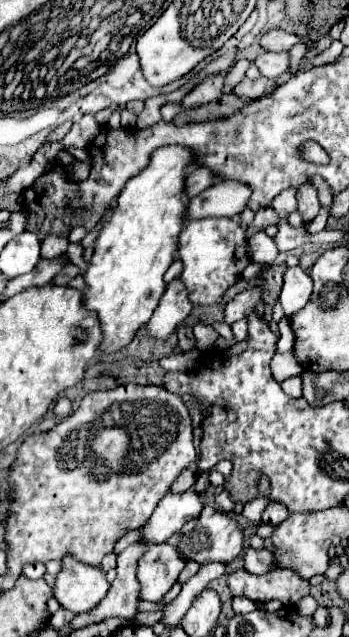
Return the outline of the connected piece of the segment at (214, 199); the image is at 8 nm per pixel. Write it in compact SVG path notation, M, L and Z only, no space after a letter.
M222 180L188 202L186 218L238 218L248 206L248 196L252 196L252 188L248 188L248 184L240 184L238 180Z

